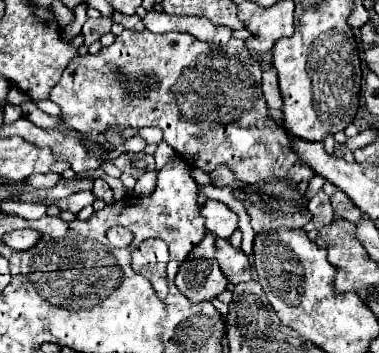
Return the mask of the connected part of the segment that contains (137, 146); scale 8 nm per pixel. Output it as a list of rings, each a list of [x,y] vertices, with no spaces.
[[[136,134],[124,142],[124,152],[142,152],[144,146],[146,146],[146,140]]]

